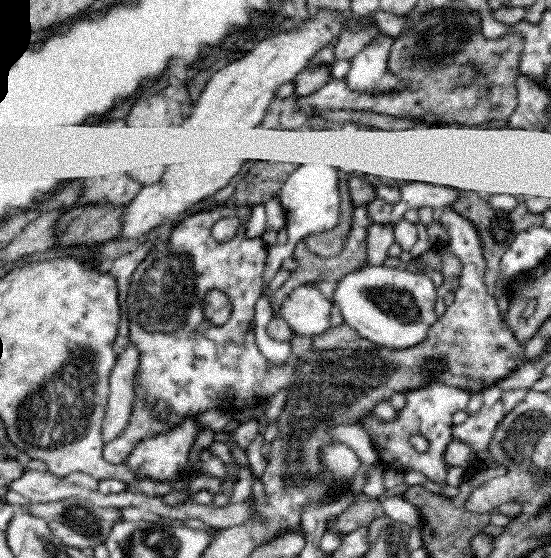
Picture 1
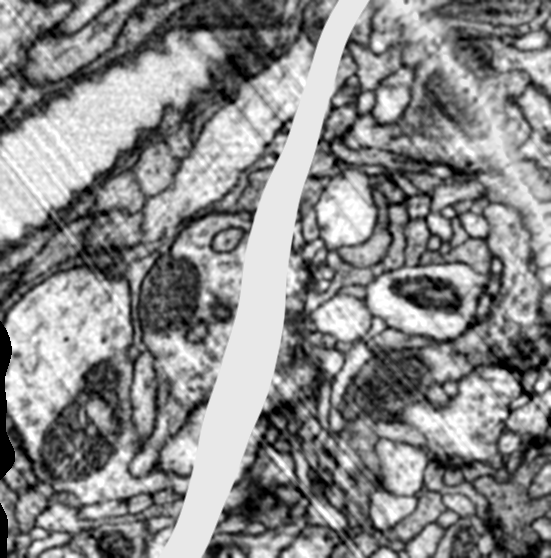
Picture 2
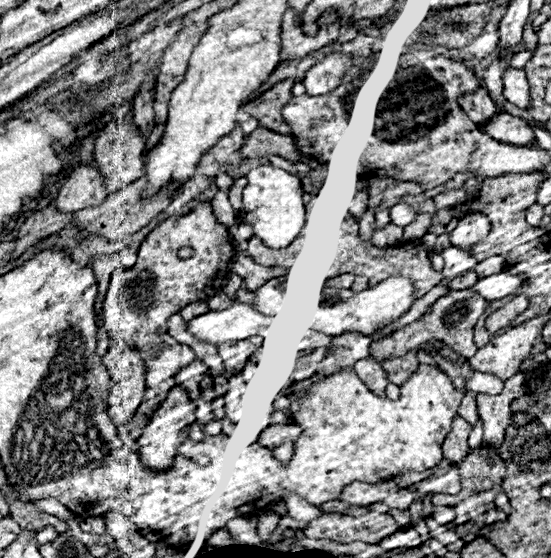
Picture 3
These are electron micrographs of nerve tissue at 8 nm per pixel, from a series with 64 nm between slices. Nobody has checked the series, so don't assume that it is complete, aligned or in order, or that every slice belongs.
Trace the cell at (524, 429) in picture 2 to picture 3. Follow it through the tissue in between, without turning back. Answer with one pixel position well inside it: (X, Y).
(456, 447)

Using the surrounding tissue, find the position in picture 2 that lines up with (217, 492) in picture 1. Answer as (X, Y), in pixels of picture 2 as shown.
(286, 495)

